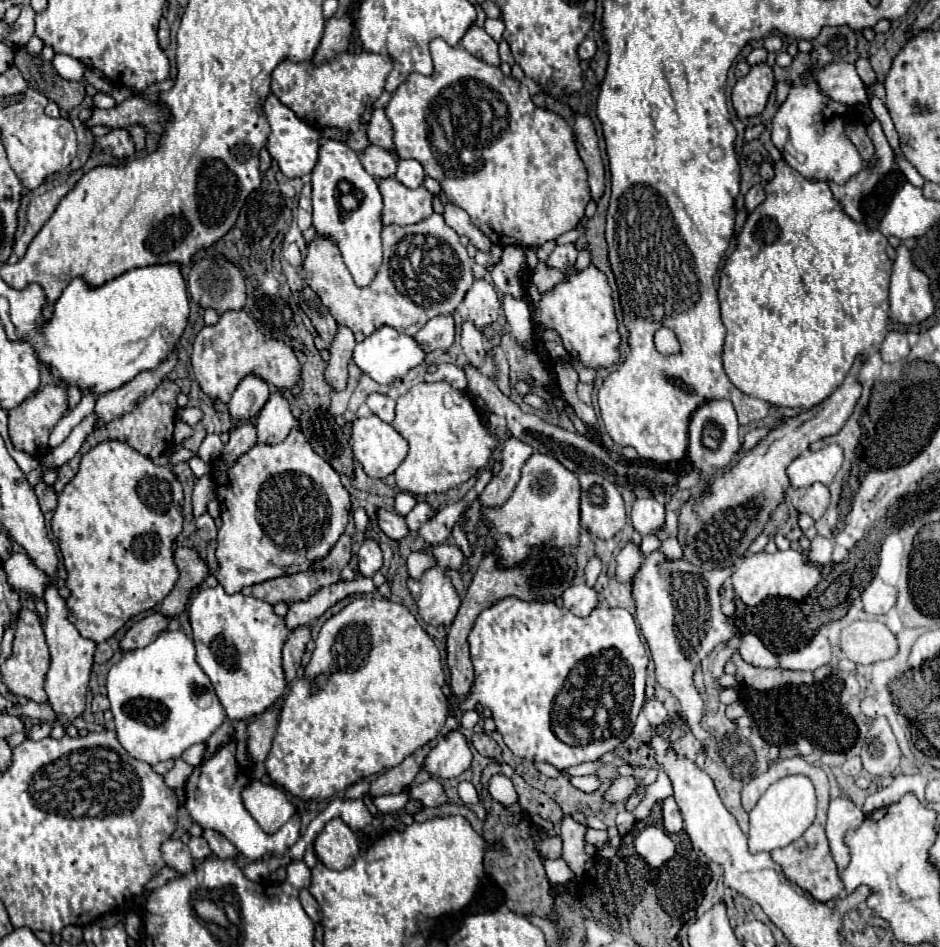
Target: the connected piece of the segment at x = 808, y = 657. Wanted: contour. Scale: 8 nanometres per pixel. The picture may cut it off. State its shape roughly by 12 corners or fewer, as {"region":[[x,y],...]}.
{"region":[[816,634],[806,648],[782,654],[780,668],[810,670],[830,664],[830,642]]}

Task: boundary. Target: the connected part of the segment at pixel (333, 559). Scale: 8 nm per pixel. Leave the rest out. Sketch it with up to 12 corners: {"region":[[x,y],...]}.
{"region":[[350,536],[306,572],[244,588],[268,604],[294,604],[340,582],[350,562]]}

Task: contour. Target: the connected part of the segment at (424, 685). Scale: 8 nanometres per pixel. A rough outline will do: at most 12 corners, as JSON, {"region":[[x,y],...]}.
{"region":[[352,600],[290,684],[270,778],[320,802],[452,716],[402,604]]}

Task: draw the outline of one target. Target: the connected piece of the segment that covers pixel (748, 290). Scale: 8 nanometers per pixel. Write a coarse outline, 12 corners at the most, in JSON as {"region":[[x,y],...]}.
{"region":[[784,160],[726,260],[724,370],[814,408],[888,334],[888,240]]}

